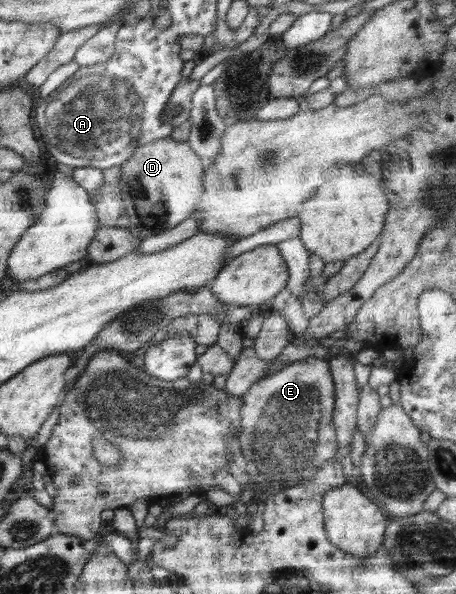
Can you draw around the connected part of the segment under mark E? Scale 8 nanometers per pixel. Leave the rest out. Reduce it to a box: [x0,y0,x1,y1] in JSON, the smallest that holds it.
[237,355,338,497]

